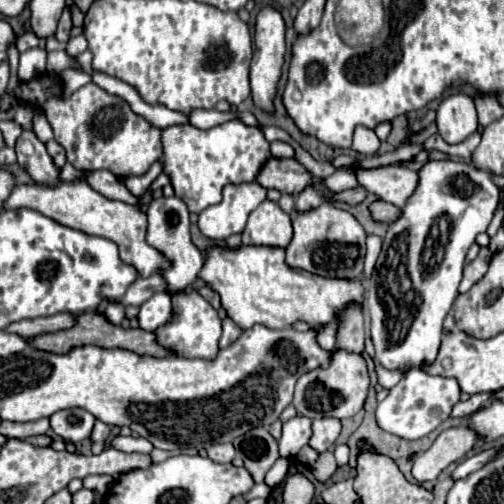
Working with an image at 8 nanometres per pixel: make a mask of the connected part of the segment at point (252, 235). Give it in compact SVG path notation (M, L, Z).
M264 200L252 214L242 232L244 246L272 246L286 248L292 240L290 214L282 212L276 202Z

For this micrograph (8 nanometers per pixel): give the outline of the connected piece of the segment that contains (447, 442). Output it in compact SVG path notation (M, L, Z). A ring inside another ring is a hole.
M448 428L444 430L434 444L414 458L412 462L412 476L422 484L426 480L436 480L442 470L446 470L450 464L464 458L476 442L474 432L470 428Z

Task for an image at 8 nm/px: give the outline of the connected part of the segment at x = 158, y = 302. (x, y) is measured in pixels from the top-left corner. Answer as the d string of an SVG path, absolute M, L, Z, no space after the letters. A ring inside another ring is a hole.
M166 292L154 294L150 300L146 300L140 306L138 312L138 324L142 330L148 332L154 332L162 324L170 322L170 318L172 318L172 302L170 302L170 294Z

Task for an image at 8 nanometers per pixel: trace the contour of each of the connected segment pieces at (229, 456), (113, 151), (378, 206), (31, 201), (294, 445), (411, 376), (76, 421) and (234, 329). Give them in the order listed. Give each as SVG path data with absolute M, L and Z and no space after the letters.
M214 444L214 446L210 446L208 456L214 462L232 462L236 456L236 450L232 444Z
M44 72L28 82L18 80L12 96L20 104L30 104L30 96L36 96L36 108L44 112L48 124L52 126L54 140L66 150L68 162L76 170L110 170L118 178L128 178L146 174L146 170L162 158L162 132L142 116L134 114L128 102L104 92L92 82L64 98L60 78Z
M374 200L370 206L368 206L370 214L372 214L372 220L374 222L380 222L380 224L394 224L398 220L398 216L402 216L400 208L396 208L394 204L390 202L384 202L384 200Z
M86 180L58 182L54 186L16 184L12 188L8 200L4 202L4 210L12 210L12 208L30 208L30 210L36 210L68 228L82 230L86 234L102 236L102 238L116 242L120 248L120 258L128 264L134 264L138 268L140 276L144 276L144 278L150 274L156 274L158 268L162 268L162 264L166 264L166 260L162 260L162 256L158 256L158 252L154 252L154 248L150 248L146 244L146 216L144 216L144 212L138 206L104 198Z
M294 416L284 424L282 438L280 438L280 456L284 458L294 458L310 440L312 430L310 430L310 418L306 416Z
M410 370L378 404L376 422L382 430L394 436L400 436L406 440L418 440L430 434L438 424L442 424L450 416L458 400L460 400L460 386L454 378L432 376L424 370Z
M68 408L50 416L52 430L58 436L62 436L66 442L74 442L74 444L90 436L94 422L96 418L82 408Z
M226 318L226 320L222 320L222 338L220 338L220 348L226 348L226 346L230 346L238 336L242 334L242 330L230 320L230 318Z

